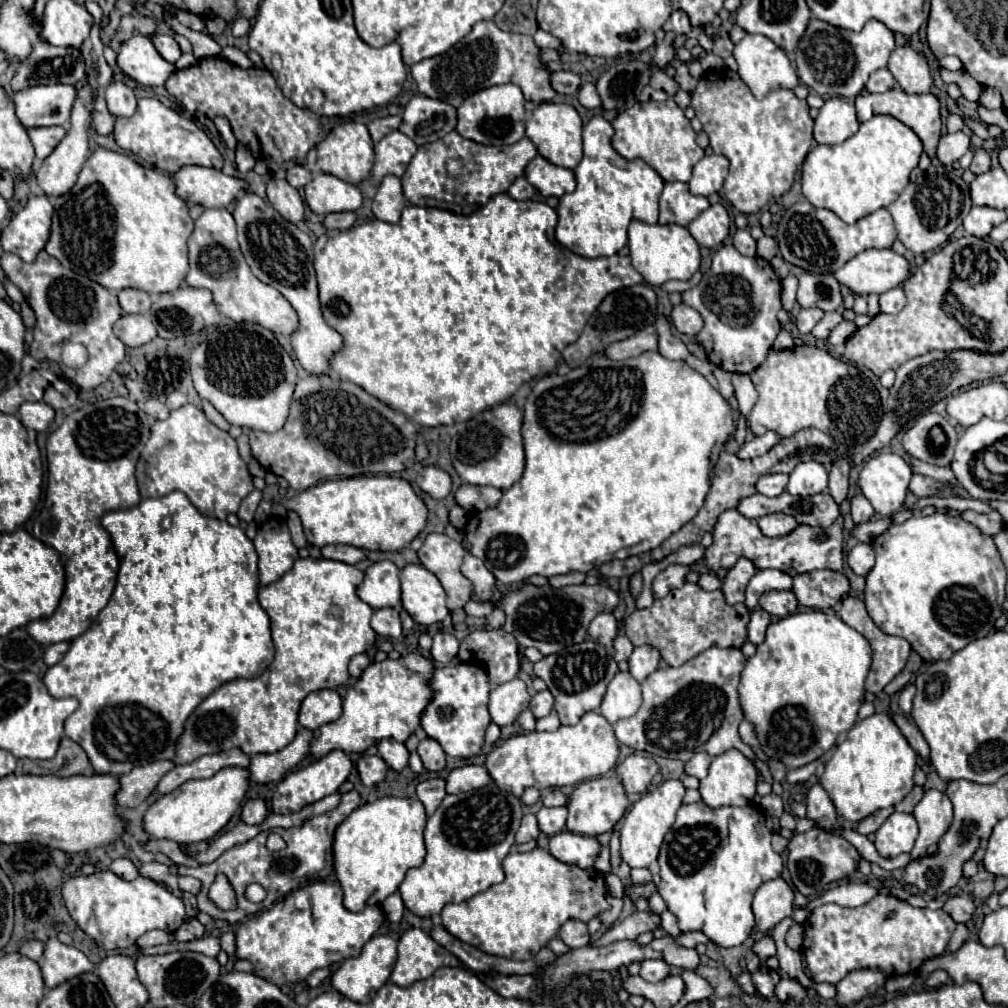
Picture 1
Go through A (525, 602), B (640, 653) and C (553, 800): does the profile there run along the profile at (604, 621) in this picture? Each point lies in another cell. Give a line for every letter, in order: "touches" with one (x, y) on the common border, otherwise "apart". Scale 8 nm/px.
A: touches (593, 618)
B: apart
C: apart

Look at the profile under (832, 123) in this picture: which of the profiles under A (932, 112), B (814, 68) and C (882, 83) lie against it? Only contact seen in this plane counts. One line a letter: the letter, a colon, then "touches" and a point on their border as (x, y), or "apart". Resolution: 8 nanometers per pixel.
A: touches (855, 112)
B: touches (840, 97)
C: apart

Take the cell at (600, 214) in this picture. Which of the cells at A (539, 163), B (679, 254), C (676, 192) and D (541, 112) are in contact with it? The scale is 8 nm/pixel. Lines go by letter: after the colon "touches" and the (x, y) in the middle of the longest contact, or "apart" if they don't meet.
A: touches (575, 184)
B: touches (637, 220)
C: touches (658, 201)
D: touches (582, 146)

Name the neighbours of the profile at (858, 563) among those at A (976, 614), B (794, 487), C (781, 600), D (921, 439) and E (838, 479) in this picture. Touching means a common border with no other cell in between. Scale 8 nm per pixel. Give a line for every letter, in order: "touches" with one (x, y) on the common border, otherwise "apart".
A: touches (874, 558)
B: apart
C: apart
D: apart
E: apart

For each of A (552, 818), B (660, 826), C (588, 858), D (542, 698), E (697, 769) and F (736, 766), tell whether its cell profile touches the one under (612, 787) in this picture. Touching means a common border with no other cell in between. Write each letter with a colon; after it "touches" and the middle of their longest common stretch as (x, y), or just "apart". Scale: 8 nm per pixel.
A: touches (566, 818)
B: touches (623, 815)
C: touches (582, 834)
D: apart
E: apart
F: apart

